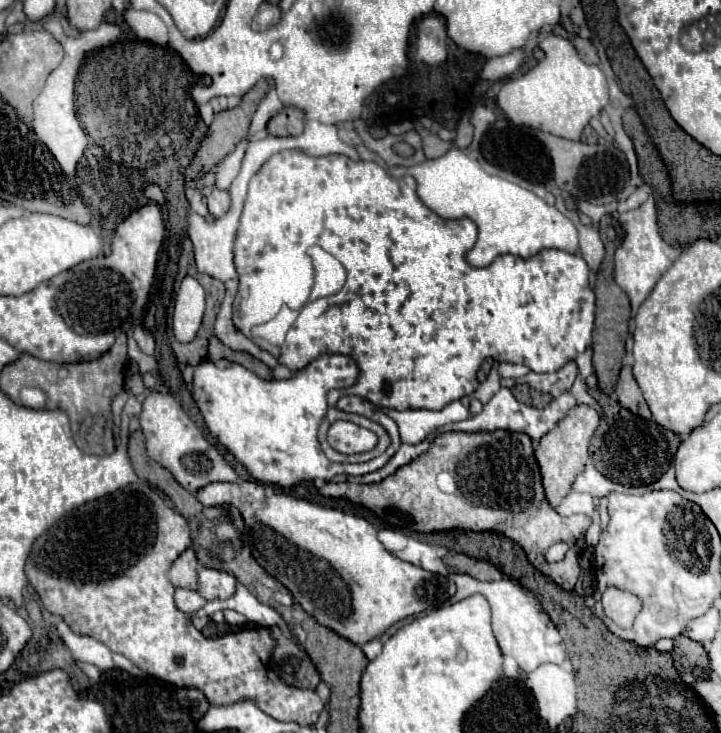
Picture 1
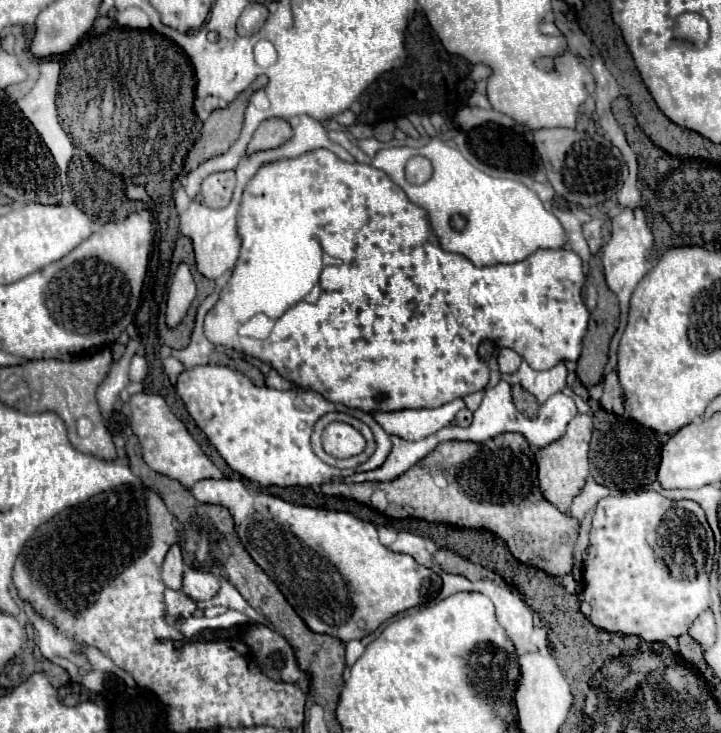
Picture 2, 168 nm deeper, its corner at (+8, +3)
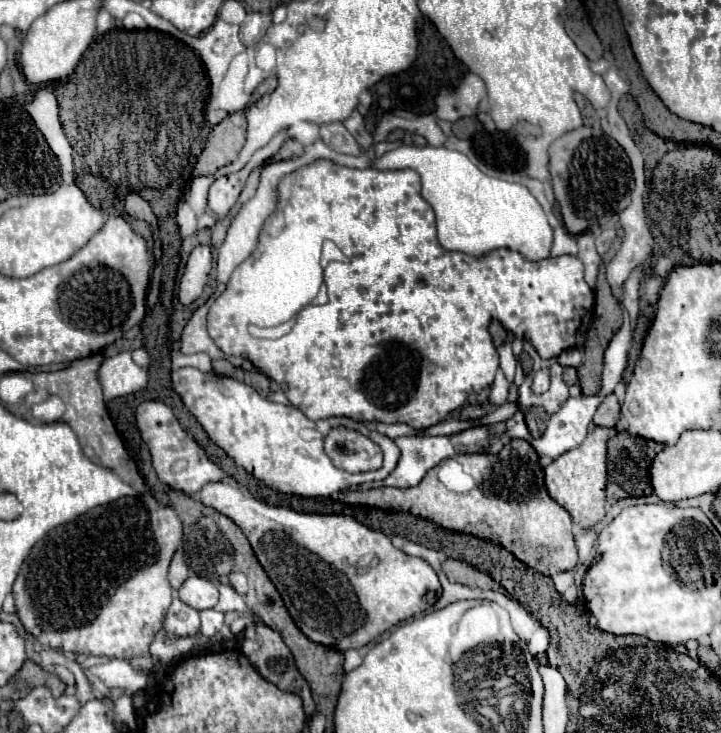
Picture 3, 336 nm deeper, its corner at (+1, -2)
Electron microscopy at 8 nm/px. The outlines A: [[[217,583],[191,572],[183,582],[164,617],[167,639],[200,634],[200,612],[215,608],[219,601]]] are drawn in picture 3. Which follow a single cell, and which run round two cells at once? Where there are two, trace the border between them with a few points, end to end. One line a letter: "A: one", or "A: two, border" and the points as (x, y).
A: two, border (177, 594), (181, 600), (200, 611)

